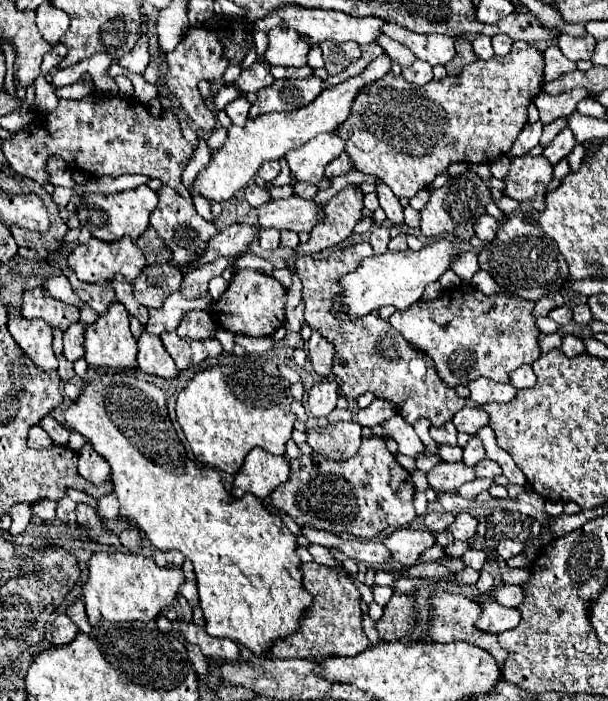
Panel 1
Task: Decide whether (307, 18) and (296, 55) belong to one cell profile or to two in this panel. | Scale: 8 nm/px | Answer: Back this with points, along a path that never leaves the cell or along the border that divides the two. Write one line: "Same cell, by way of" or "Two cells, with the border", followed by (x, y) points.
Two cells, with the border (261, 57), (269, 43), (268, 33), (273, 28), (294, 30), (311, 47)

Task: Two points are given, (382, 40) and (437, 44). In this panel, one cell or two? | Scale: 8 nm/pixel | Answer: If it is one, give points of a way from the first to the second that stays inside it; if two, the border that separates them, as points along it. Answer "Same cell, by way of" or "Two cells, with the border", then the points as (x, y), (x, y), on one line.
Two cells, with the border (381, 32), (388, 35), (388, 37), (395, 39), (397, 42), (400, 42), (402, 45), (404, 45), (404, 47), (407, 47), (416, 56), (416, 60)

